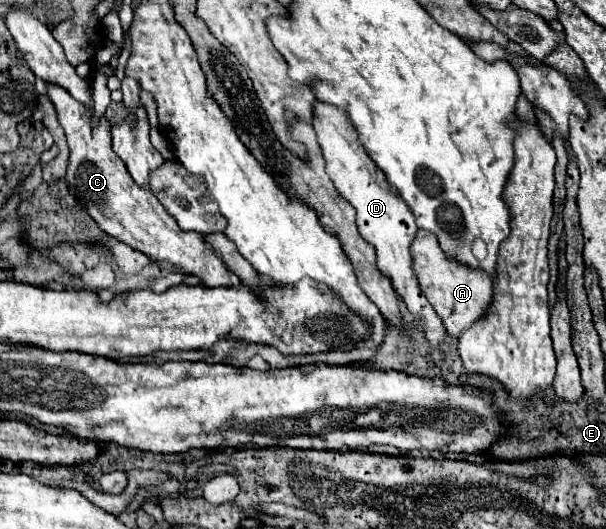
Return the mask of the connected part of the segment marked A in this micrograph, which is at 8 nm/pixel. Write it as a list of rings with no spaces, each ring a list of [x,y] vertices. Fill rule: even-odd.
[[[418,231],[412,247],[412,259],[414,259],[414,271],[418,273],[420,287],[436,313],[442,317],[450,337],[458,339],[462,331],[468,329],[468,325],[474,325],[480,317],[484,317],[492,305],[492,281],[482,271],[472,271],[460,263],[450,261],[442,249],[438,247],[438,241],[428,231]]]

